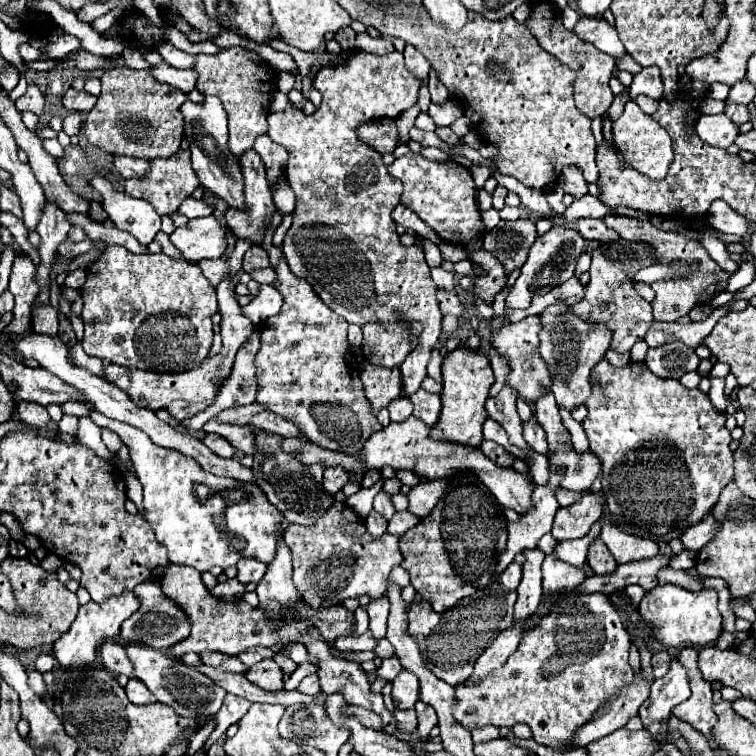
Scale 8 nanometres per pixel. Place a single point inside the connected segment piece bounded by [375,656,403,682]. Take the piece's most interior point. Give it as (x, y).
(391, 667)

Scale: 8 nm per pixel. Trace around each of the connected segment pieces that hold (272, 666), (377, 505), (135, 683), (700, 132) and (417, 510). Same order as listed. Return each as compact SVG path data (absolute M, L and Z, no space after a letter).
M261 660L245 672L247 680L257 684L263 690L281 690L283 688L283 672L275 660Z
M379 492L379 494L375 496L373 508L375 508L385 520L391 520L393 514L395 514L395 508L393 508L393 504L391 504L391 498L389 498L389 494L385 494L385 492Z
M131 678L127 682L125 694L127 694L127 698L133 704L153 704L153 702L157 702L157 698L153 698L153 694L149 692L149 688L141 680L137 680L137 678Z
M703 114L695 124L695 132L707 144L717 148L727 148L737 138L739 128L725 114L717 114L717 116Z
M427 480L417 484L415 488L409 490L407 498L409 498L409 512L417 518L425 518L429 516L429 512L433 510L433 506L439 502L439 498L445 492L447 482L445 480Z

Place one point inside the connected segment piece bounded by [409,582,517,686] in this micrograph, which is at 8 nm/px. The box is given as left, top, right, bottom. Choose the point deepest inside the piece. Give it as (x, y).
(450, 642)

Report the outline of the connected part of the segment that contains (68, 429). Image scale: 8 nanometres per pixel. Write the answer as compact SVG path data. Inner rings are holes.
M64 414L58 423L58 430L62 433L68 433L76 436L78 427L78 417Z

